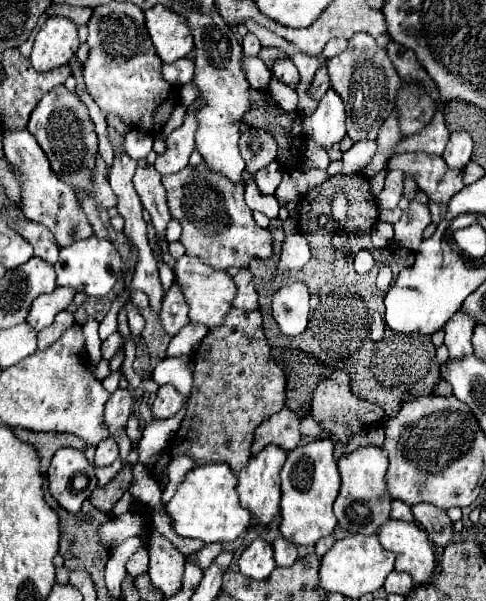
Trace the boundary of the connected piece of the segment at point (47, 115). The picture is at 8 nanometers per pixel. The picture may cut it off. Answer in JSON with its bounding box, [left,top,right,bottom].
[28,86,98,190]

